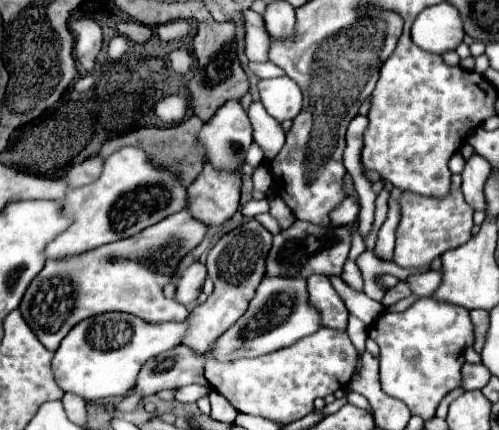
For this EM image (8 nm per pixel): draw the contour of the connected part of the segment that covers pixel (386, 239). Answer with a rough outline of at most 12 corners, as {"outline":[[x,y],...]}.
{"outline":[[399,189],[391,191],[389,215],[379,229],[375,255],[393,261],[399,223]]}

